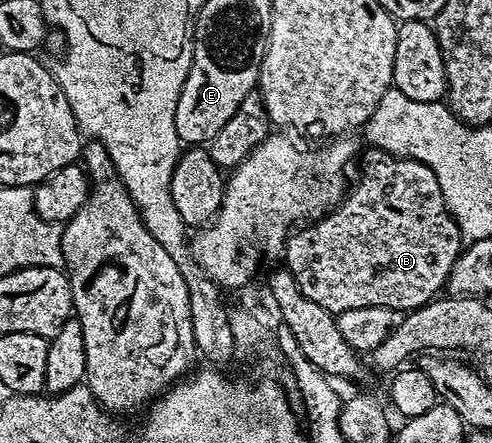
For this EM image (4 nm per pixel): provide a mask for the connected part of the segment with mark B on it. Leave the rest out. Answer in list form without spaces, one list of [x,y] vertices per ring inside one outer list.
[[[367,150],[367,153],[363,156],[363,177],[356,184],[354,181],[353,187],[344,195],[341,203],[332,208],[327,215],[319,217],[318,220],[308,223],[306,226],[296,228],[288,236],[285,245],[285,267],[288,272],[293,274],[301,294],[305,294],[305,298],[309,298],[309,302],[317,302],[317,306],[325,306],[325,310],[329,310],[333,314],[356,310],[365,306],[414,310],[436,299],[446,289],[449,274],[464,247],[465,241],[462,234],[459,233],[457,222],[452,218],[450,210],[445,206],[445,198],[441,194],[441,186],[437,182],[437,174],[433,174],[433,170],[429,170],[427,164],[422,164],[416,160],[408,160],[406,156],[395,156],[391,152]]]

